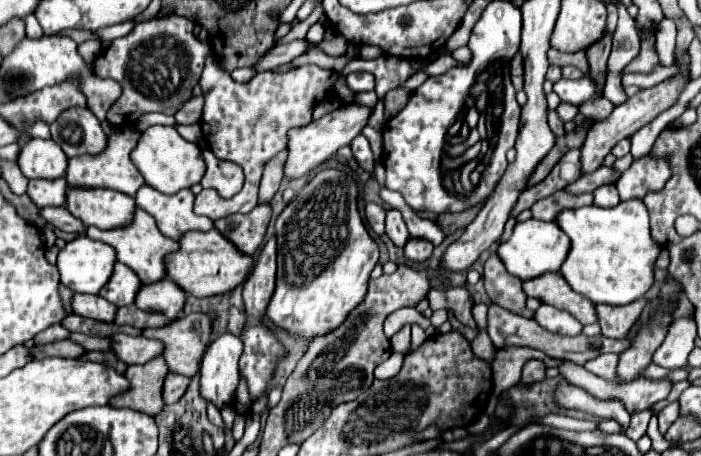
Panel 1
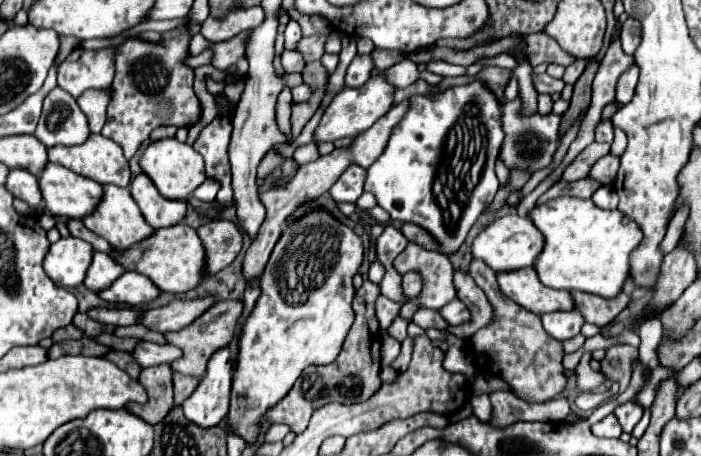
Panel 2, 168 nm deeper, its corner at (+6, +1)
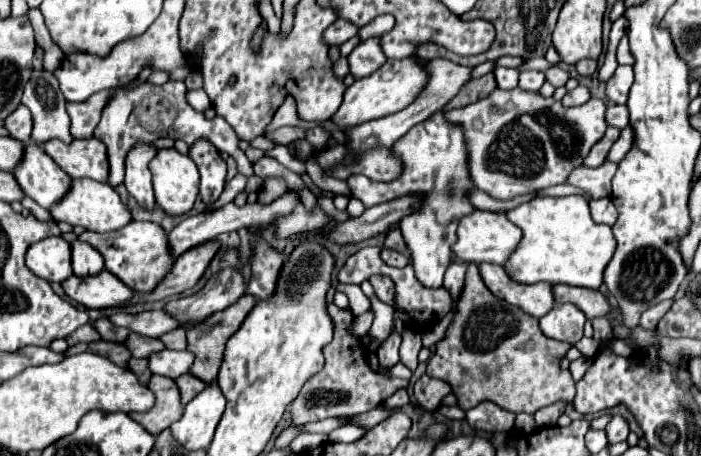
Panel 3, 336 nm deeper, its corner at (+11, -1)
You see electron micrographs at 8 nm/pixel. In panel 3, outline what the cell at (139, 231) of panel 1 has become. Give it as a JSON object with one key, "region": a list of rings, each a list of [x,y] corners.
{"region":[[[73,178],[69,192],[57,204],[49,208],[49,214],[57,222],[69,222],[73,226],[81,226],[81,228],[95,230],[95,232],[117,230],[131,220],[131,214],[127,206],[121,202],[119,194],[113,188],[109,188],[109,184],[89,180],[89,178]]]}

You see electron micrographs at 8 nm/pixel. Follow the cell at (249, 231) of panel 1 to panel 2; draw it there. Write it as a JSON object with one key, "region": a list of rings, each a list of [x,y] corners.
{"region":[[[212,220],[198,228],[198,236],[206,246],[206,272],[216,274],[238,256],[242,248],[242,232],[230,220]]]}

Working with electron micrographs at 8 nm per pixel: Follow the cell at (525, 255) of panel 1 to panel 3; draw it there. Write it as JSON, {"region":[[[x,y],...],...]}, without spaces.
{"region":[[[473,210],[471,214],[463,216],[457,226],[457,242],[453,244],[453,254],[463,262],[491,262],[503,266],[513,248],[517,248],[521,240],[521,230],[507,220],[505,214],[487,212],[487,210]]]}

